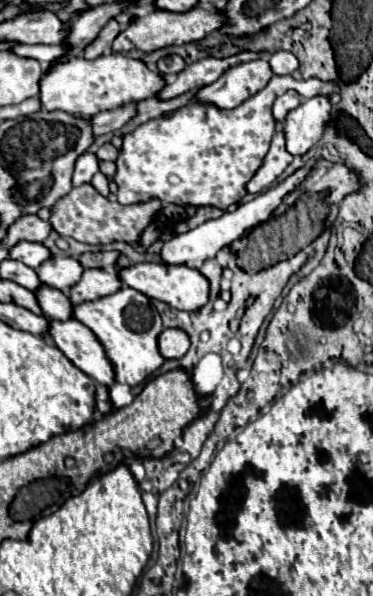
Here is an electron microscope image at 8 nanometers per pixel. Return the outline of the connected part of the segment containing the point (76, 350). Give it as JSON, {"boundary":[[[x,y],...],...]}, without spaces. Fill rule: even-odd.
{"boundary":[[[74,318],[64,322],[50,320],[48,336],[54,346],[84,374],[104,386],[114,384],[114,370],[110,360],[106,360],[102,344],[98,344],[98,338],[82,322]]]}

